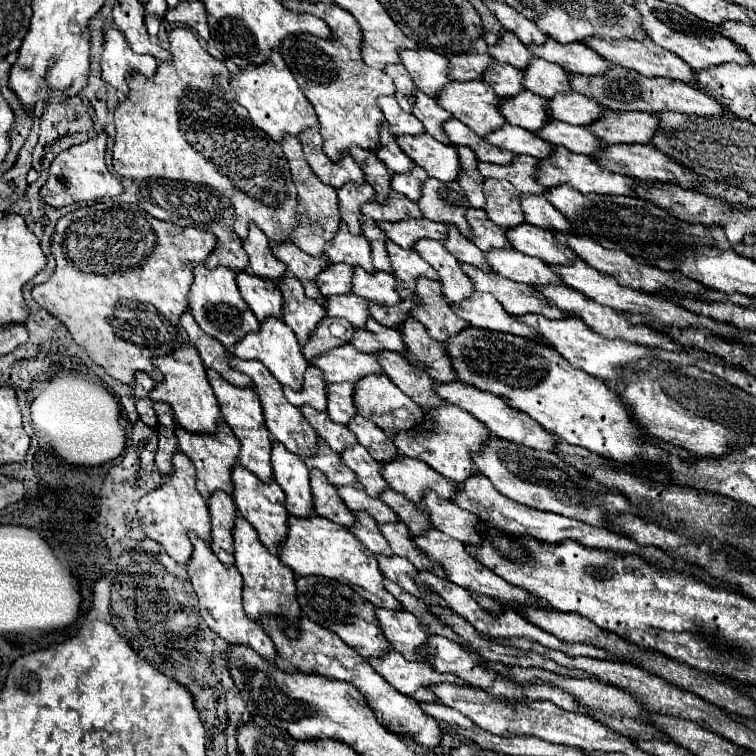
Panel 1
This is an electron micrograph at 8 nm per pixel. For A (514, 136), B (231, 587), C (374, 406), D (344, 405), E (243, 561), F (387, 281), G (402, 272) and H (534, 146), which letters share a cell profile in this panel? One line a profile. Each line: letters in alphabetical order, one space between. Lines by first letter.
A H
B
C
D
E
F
G

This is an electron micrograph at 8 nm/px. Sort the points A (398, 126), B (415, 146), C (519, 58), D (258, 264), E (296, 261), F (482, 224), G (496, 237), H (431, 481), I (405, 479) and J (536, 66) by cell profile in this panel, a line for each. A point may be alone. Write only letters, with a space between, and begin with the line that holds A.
A
B
C
D
E
F G
H I
J

